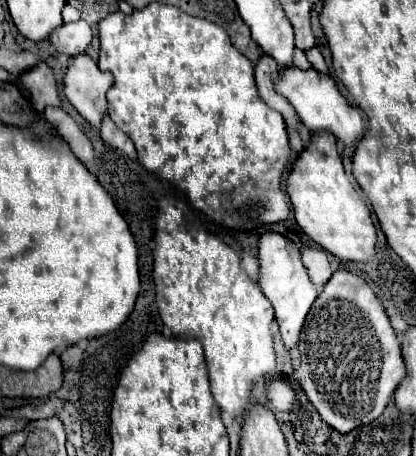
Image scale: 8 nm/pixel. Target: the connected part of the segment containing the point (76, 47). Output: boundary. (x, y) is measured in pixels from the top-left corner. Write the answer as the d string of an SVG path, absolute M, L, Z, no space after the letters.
M84 20L64 24L64 26L56 28L54 34L50 34L50 42L54 44L54 48L68 56L84 54L86 48L92 44L92 38L94 38L92 28Z

